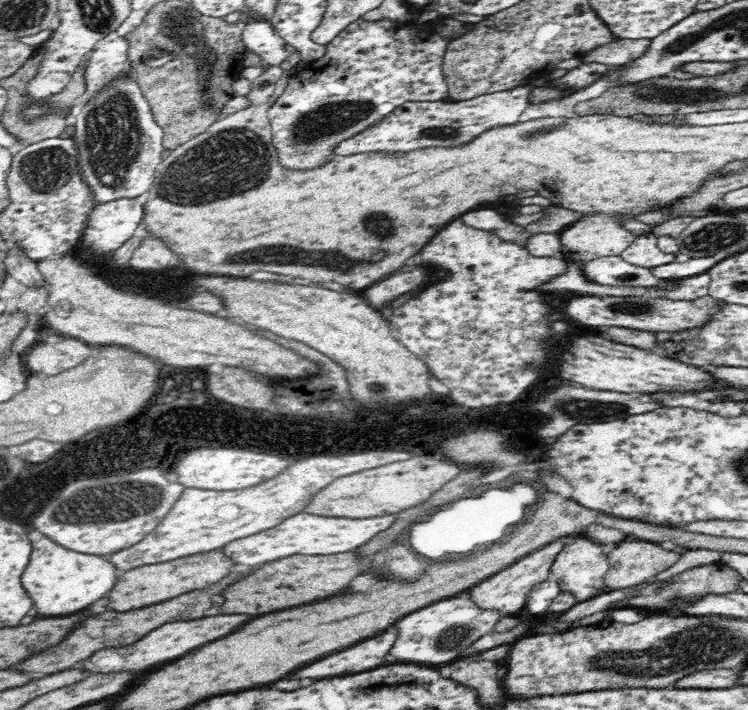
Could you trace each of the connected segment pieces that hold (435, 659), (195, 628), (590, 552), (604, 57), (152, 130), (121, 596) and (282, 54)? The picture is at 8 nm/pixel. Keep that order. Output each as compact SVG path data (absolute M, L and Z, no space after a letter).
M468 596L446 598L432 606L426 606L414 614L408 614L398 622L398 642L390 650L390 656L406 662L424 662L436 664L436 667L454 662L459 655L470 649L470 646L490 632L494 631L500 618L508 616L506 613L489 611L474 606L474 601Z
M222 614L222 616L208 616L208 618L200 618L200 620L190 620L190 622L164 624L160 628L156 628L154 632L150 632L148 636L140 638L132 646L108 648L108 650L96 652L92 658L82 661L82 664L76 669L84 669L89 674L144 670L144 668L150 668L154 664L170 662L174 658L180 658L180 656L184 656L182 652L190 652L194 648L200 648L200 646L216 640L216 638L222 638L222 636L234 632L246 620L250 620L250 616L244 616L244 614Z
M575 538L571 545L565 545L562 552L556 556L555 562L551 566L552 579L558 578L559 587L564 592L570 592L576 596L578 602L584 602L598 594L604 592L604 574L608 570L608 552L602 550L602 546L594 544L586 538Z
M615 38L612 42L585 53L581 60L588 64L613 64L620 67L642 56L650 41L651 39L630 40L628 38Z
M120 72L110 84L98 90L92 100L84 102L71 121L75 126L72 138L77 145L77 160L81 176L89 184L96 204L112 202L118 198L136 198L148 192L155 184L155 168L163 150L163 128L153 119L148 101L143 97L135 75Z
M216 549L166 563L147 564L135 568L130 572L124 572L116 582L116 588L112 588L110 608L118 610L118 612L126 612L126 610L136 610L136 608L164 602L164 600L170 600L170 598L192 592L192 590L207 589L210 584L217 583L220 579L230 575L234 565L232 559L228 559L222 549Z
M254 17L241 27L243 43L268 65L280 66L288 58L288 51L284 47L287 42L278 35L268 19Z

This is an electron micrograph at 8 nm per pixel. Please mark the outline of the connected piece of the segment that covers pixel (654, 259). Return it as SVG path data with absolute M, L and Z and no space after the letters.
M652 232L642 236L638 235L638 238L622 252L621 257L630 264L648 269L674 262L675 255L662 252L658 248L656 238Z

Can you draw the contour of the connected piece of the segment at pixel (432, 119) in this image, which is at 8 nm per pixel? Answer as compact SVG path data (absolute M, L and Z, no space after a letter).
M530 84L517 85L516 88L502 92L478 94L476 98L470 100L404 103L360 134L342 140L335 149L335 155L340 158L370 152L404 153L433 147L460 147L487 130L516 124L520 120L520 114L529 104L533 88L534 86Z

